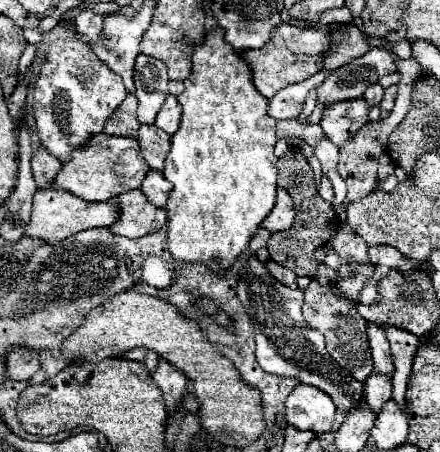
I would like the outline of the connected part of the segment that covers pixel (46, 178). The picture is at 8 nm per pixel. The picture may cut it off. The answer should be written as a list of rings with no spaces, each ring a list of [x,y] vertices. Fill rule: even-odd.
[[[42,146],[36,152],[36,156],[32,158],[32,174],[36,180],[36,188],[38,190],[46,190],[52,186],[58,170],[62,168],[60,160],[54,160],[54,156],[50,156]]]

